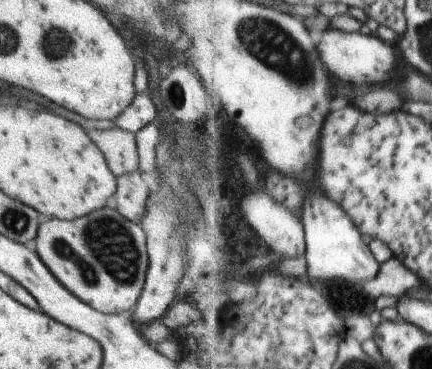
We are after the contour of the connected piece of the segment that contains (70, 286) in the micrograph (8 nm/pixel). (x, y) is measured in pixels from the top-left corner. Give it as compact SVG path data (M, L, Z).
M112 204L94 210L84 218L76 218L72 222L66 220L42 219L36 242L36 254L48 267L48 270L58 279L68 292L90 305L90 308L104 314L120 314L136 306L148 272L147 241L145 232L139 223L124 218Z

